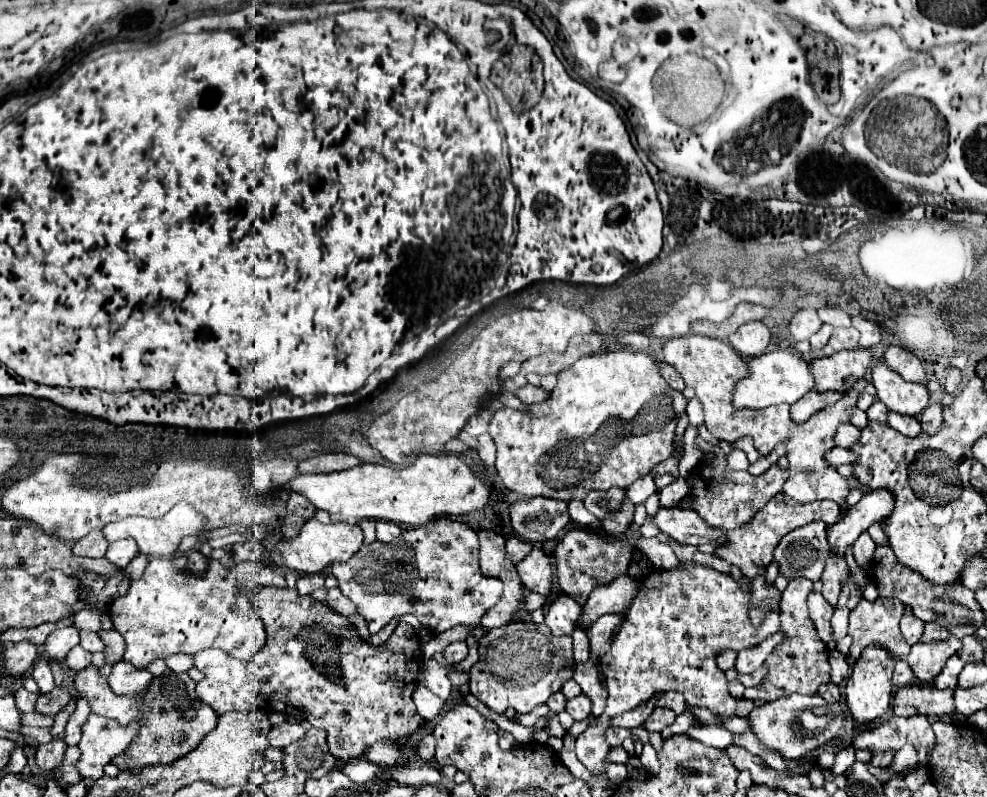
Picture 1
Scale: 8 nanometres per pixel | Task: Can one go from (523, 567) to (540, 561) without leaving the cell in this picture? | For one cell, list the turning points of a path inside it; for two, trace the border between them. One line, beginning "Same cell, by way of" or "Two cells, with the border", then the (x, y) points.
Same cell, by way of (536, 572)

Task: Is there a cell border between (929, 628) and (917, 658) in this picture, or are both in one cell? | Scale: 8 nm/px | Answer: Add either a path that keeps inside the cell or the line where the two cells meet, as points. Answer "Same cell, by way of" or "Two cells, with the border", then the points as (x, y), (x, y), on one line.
Two cells, with the border (921, 642), (929, 643), (934, 641), (941, 641), (947, 639), (950, 635)

